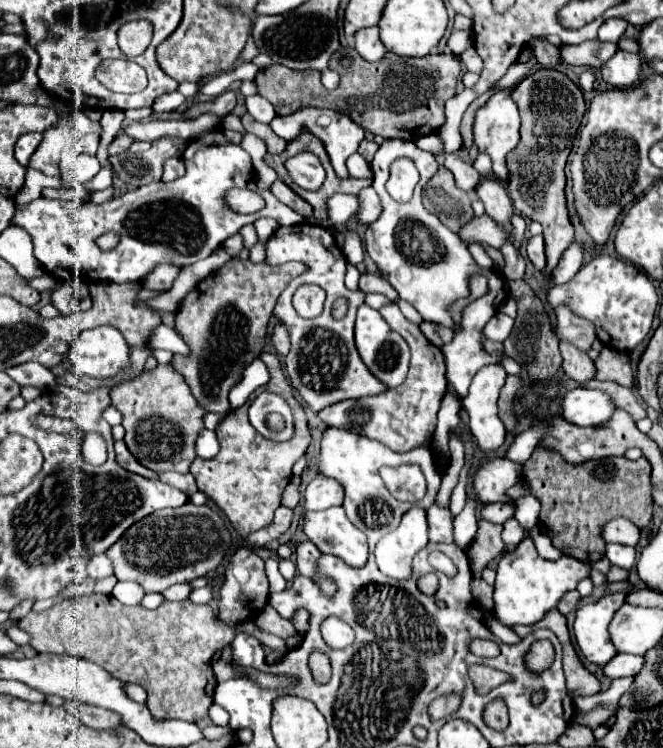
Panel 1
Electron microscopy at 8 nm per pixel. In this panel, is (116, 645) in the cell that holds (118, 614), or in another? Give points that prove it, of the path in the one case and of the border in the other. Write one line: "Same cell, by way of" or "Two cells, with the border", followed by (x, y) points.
Same cell, by way of (114, 630)

